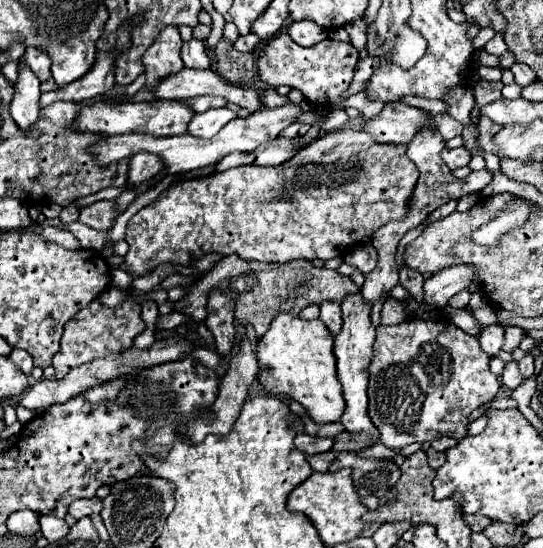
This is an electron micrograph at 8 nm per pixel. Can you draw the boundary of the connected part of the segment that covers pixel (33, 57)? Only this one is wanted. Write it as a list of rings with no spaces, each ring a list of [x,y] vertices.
[[[27,47],[19,63],[27,65],[39,77],[41,83],[51,79],[51,59],[47,57],[47,53],[43,53],[43,51],[35,49],[35,47]]]

